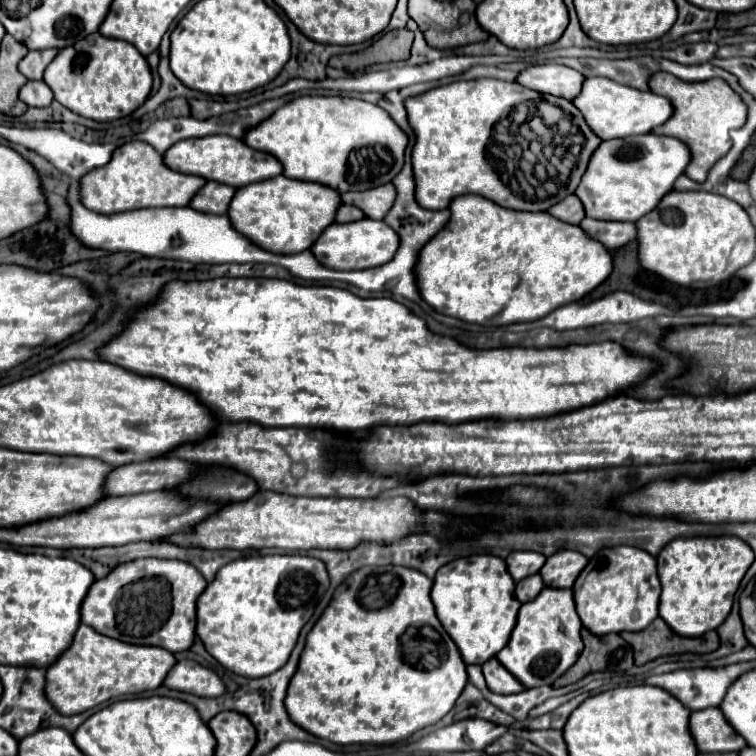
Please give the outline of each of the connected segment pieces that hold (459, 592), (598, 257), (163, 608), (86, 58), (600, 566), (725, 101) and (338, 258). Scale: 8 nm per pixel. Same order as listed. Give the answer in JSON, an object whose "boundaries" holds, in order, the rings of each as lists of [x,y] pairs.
{"boundaries":[[[[494,555],[460,557],[436,573],[432,601],[440,623],[458,645],[466,665],[484,665],[508,643],[522,605],[514,597],[514,585],[504,559]]],[[[460,195],[450,203],[450,219],[418,253],[414,267],[422,299],[438,313],[468,323],[510,325],[536,321],[564,303],[582,299],[612,271],[610,253],[578,225],[564,223],[548,213],[524,213],[504,209],[478,195]]],[[[136,559],[112,569],[90,587],[80,611],[82,623],[124,643],[186,651],[196,637],[196,601],[206,587],[200,571],[184,561]]],[[[92,33],[72,47],[64,47],[46,67],[44,81],[54,91],[54,99],[70,111],[94,121],[114,121],[138,109],[152,89],[148,61],[132,43]]],[[[616,545],[600,549],[576,579],[574,601],[582,625],[602,637],[608,633],[642,631],[658,617],[660,579],[656,573],[656,559],[630,545]]],[[[656,73],[652,79],[648,79],[648,87],[652,93],[658,93],[666,99],[670,99],[674,113],[672,117],[656,127],[652,133],[656,135],[670,135],[678,137],[684,143],[688,143],[688,149],[692,151],[692,159],[684,171],[686,177],[690,177],[696,183],[702,183],[708,175],[708,169],[728,153],[732,147],[730,131],[740,129],[746,121],[746,105],[740,101],[740,97],[722,81],[722,79],[708,79],[708,81],[696,81],[688,83],[682,79],[676,79],[670,73]]],[[[360,219],[354,223],[332,223],[328,225],[318,241],[310,247],[310,253],[326,267],[338,269],[338,271],[350,271],[350,269],[370,269],[388,263],[396,249],[398,249],[398,235],[384,223],[374,219]]]]}

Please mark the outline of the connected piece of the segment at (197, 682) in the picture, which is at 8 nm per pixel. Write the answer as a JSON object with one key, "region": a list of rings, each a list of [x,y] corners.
{"region":[[[178,661],[176,667],[168,673],[164,685],[168,689],[192,693],[198,697],[222,697],[228,693],[222,679],[196,661]]]}

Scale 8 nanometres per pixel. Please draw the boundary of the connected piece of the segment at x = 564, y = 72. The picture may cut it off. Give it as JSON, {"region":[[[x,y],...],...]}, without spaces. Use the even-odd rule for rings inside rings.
{"region":[[[534,65],[516,77],[516,83],[522,87],[562,99],[574,99],[580,93],[582,81],[584,77],[578,71],[564,65]]]}

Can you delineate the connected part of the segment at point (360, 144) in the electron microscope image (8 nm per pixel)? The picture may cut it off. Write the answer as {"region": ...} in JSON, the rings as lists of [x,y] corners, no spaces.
{"region":[[[298,97],[274,111],[264,123],[252,127],[252,131],[244,135],[244,143],[252,149],[274,155],[282,163],[282,175],[286,175],[288,179],[314,181],[332,187],[338,193],[344,193],[366,191],[390,183],[404,165],[408,137],[390,119],[390,115],[384,115],[384,109],[380,109],[378,105],[350,97]]]}

